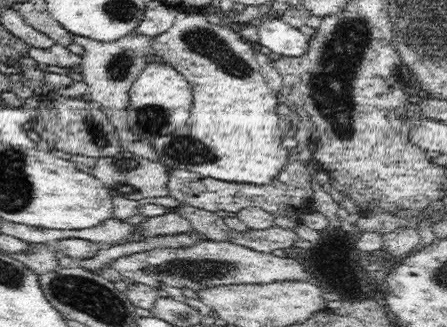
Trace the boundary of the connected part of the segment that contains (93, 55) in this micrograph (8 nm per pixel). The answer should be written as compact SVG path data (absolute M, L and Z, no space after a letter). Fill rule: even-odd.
M137 31L124 35L118 41L104 42L74 35L74 43L82 45L84 48L80 67L82 68L81 75L87 86L87 99L126 117L124 107L129 103L127 99L129 90L145 65L150 63L146 60L146 55L153 55L152 40L153 37L140 35Z

